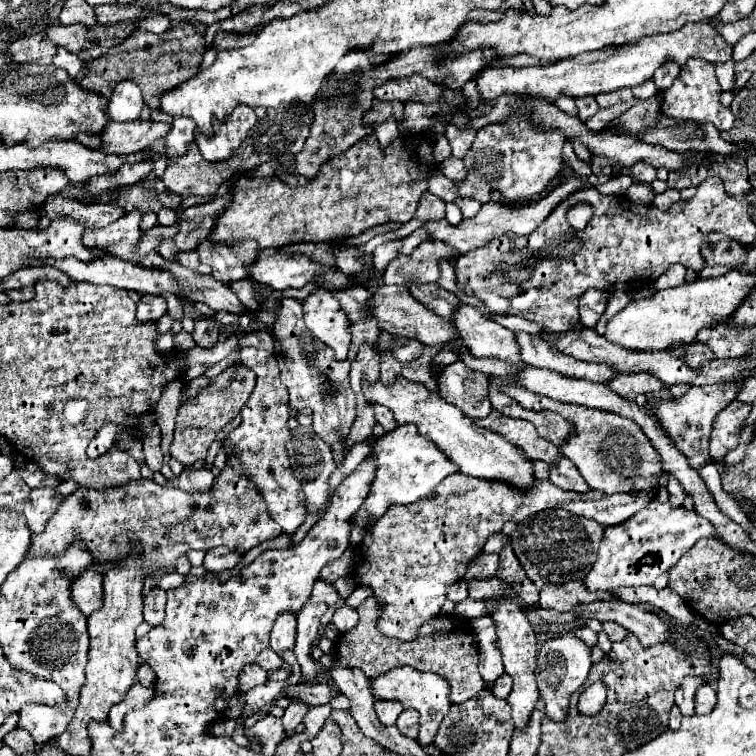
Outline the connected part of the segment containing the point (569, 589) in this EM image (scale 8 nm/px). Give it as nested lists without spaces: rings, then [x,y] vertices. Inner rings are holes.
[[[583,579],[581,581],[569,581],[561,585],[547,583],[541,589],[541,601],[539,607],[543,609],[555,609],[555,611],[571,611],[579,603],[595,603],[595,601],[617,601],[609,591],[587,591]]]

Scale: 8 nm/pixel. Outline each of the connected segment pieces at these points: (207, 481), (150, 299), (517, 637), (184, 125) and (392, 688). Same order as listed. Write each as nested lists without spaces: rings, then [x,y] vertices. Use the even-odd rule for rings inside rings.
[[[185,469],[177,477],[177,487],[183,491],[205,491],[213,485],[213,473],[209,469]]]
[[[143,295],[141,301],[137,303],[137,319],[141,323],[147,321],[159,321],[167,313],[167,303],[163,297],[155,295]]]
[[[499,597],[491,611],[491,617],[497,623],[497,649],[501,651],[505,673],[511,675],[511,679],[513,679],[513,691],[511,691],[507,703],[511,705],[515,727],[523,729],[529,721],[531,711],[537,705],[537,699],[539,699],[539,691],[537,691],[537,683],[535,683],[537,637],[535,637],[535,631],[533,631],[531,623],[523,611],[523,605],[519,603],[517,597]]]
[[[175,117],[173,119],[173,129],[169,131],[167,139],[165,139],[165,157],[169,161],[179,159],[181,155],[187,153],[187,143],[193,141],[193,129],[195,123],[191,121],[191,117]]]
[[[397,667],[397,669],[391,669],[385,675],[379,675],[377,679],[373,679],[373,695],[377,699],[397,699],[405,707],[417,709],[420,722],[417,741],[421,745],[429,745],[433,741],[433,735],[437,733],[441,719],[449,713],[449,707],[451,707],[449,683],[435,673],[429,673],[429,671],[421,673],[421,671],[415,671],[413,667]]]

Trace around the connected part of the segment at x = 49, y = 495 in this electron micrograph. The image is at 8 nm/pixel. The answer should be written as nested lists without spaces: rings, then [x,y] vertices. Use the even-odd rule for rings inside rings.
[[[37,487],[29,493],[29,501],[25,503],[25,517],[33,533],[41,533],[45,529],[47,519],[55,513],[57,505],[63,503],[63,495],[59,495],[51,487]]]

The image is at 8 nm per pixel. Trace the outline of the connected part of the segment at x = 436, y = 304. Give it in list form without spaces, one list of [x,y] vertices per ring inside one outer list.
[[[409,283],[409,289],[415,299],[423,301],[425,305],[429,305],[429,309],[445,319],[451,319],[459,307],[457,295],[441,289],[437,283]]]

